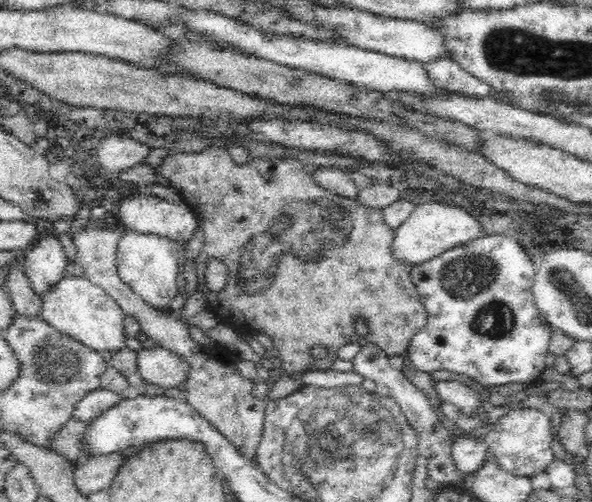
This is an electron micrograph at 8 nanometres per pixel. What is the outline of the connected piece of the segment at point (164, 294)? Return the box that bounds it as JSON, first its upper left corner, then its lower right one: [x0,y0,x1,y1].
[116,230,182,309]

